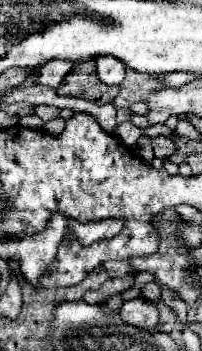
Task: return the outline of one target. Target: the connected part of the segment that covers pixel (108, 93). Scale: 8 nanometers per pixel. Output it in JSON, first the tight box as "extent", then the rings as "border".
{"extent":[58,64,118,104],"border":[[[76,64],[70,74],[62,80],[62,86],[58,88],[60,96],[82,96],[88,100],[94,100],[96,104],[108,104],[118,96],[118,86],[108,86],[98,80],[96,72],[86,74],[86,64]]]}

